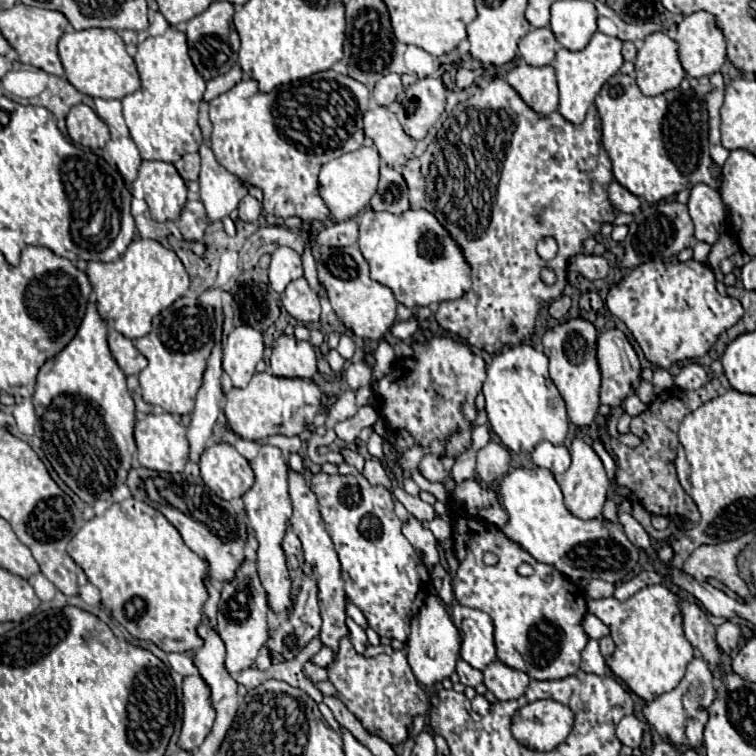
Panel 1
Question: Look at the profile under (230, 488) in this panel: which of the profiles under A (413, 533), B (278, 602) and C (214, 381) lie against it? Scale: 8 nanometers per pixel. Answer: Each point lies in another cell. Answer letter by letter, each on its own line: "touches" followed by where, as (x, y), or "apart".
A: apart
B: touches (253, 480)
C: touches (200, 454)

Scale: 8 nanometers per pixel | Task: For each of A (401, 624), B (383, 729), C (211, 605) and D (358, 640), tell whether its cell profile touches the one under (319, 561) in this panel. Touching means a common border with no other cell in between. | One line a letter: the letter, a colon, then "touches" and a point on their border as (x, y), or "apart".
A: touches (330, 538)
B: touches (338, 642)
C: apart
D: touches (346, 625)

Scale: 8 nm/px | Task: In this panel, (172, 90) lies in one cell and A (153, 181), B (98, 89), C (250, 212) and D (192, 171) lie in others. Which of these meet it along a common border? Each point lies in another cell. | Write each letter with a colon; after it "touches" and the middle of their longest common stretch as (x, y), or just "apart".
A: touches (158, 160)
B: touches (139, 80)
C: apart
D: touches (184, 155)

